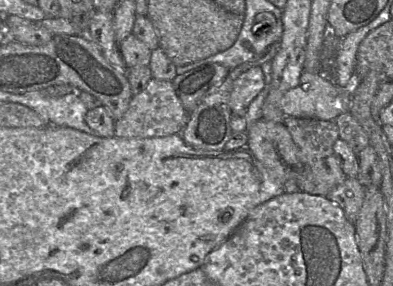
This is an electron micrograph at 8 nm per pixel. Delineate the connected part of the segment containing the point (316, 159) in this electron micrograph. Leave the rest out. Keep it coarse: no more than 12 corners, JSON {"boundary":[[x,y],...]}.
{"boundary":[[285,116],[298,190],[328,197],[347,178],[336,122]]}

